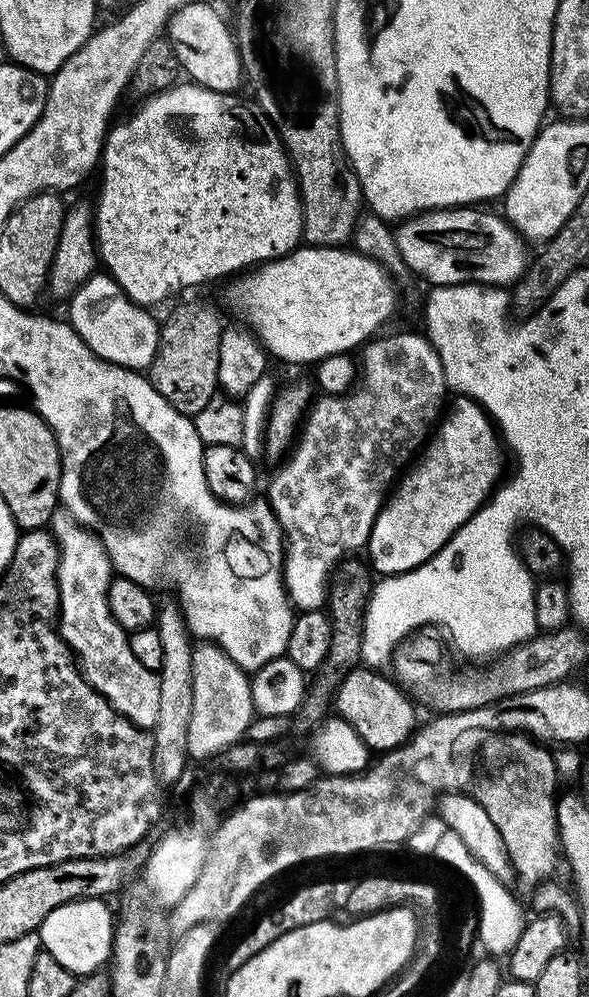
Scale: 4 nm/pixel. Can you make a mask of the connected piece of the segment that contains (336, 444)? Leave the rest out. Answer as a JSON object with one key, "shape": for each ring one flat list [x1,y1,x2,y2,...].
{"shape":[[400,332,397,336,383,336,373,338,363,345,362,353,364,352,364,357,359,357,358,360,358,379,347,392,338,396,321,395,309,407,302,421,302,427,291,445,290,455,283,461,285,464,273,474,272,481,268,484,266,499,268,505,274,510,280,529,284,532,284,543,286,545,284,550,284,588,288,591,288,600,291,602,293,609,300,612,318,612,325,607,330,591,328,579,331,578,332,571,336,568,336,563,343,556,348,556,351,552,358,551,359,548,361,551,367,545,375,519,378,518,381,508,384,507,386,497,397,479,398,473,396,474,396,471,404,463,407,465,421,451,422,445,429,439,433,429,437,427,438,421,446,408,444,395,447,394,448,396,450,389,446,382,446,374,442,370,442,358,438,358,438,354,434,350,434,346,429,342,427,335,420,333,419,336,416,332]]}

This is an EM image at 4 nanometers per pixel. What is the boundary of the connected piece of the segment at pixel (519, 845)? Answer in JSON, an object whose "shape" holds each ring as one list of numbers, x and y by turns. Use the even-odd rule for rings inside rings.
{"shape":[[516,734,509,740,508,761,489,782,482,803,502,834,513,873,536,886,547,881,556,868,556,852,558,856,561,847,560,831,556,829,556,787,562,784,562,777,556,769,555,755,543,743,528,734]]}

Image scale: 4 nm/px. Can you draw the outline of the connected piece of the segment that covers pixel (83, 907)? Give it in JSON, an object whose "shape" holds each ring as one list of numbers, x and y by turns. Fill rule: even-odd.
{"shape":[[99,898,71,901,54,908,38,929,43,951,54,955,66,970,77,977,97,973,101,969,99,967,111,959,115,923,114,914,112,916,105,904,107,903]]}

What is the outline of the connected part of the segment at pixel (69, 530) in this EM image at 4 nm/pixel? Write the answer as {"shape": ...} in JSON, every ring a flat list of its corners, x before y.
{"shape":[[57,510,52,515,50,531,60,548,56,575,60,591,60,637,72,649,72,655,76,657,78,667,89,686,102,694,102,698,106,698,108,705,119,716,125,716,138,728,151,729,158,718,160,677,157,673,146,670,146,666,134,658,134,650,130,650,128,645,129,633,110,614,109,581,100,580,100,576,113,575,111,558,106,554,100,539,63,510]]}

